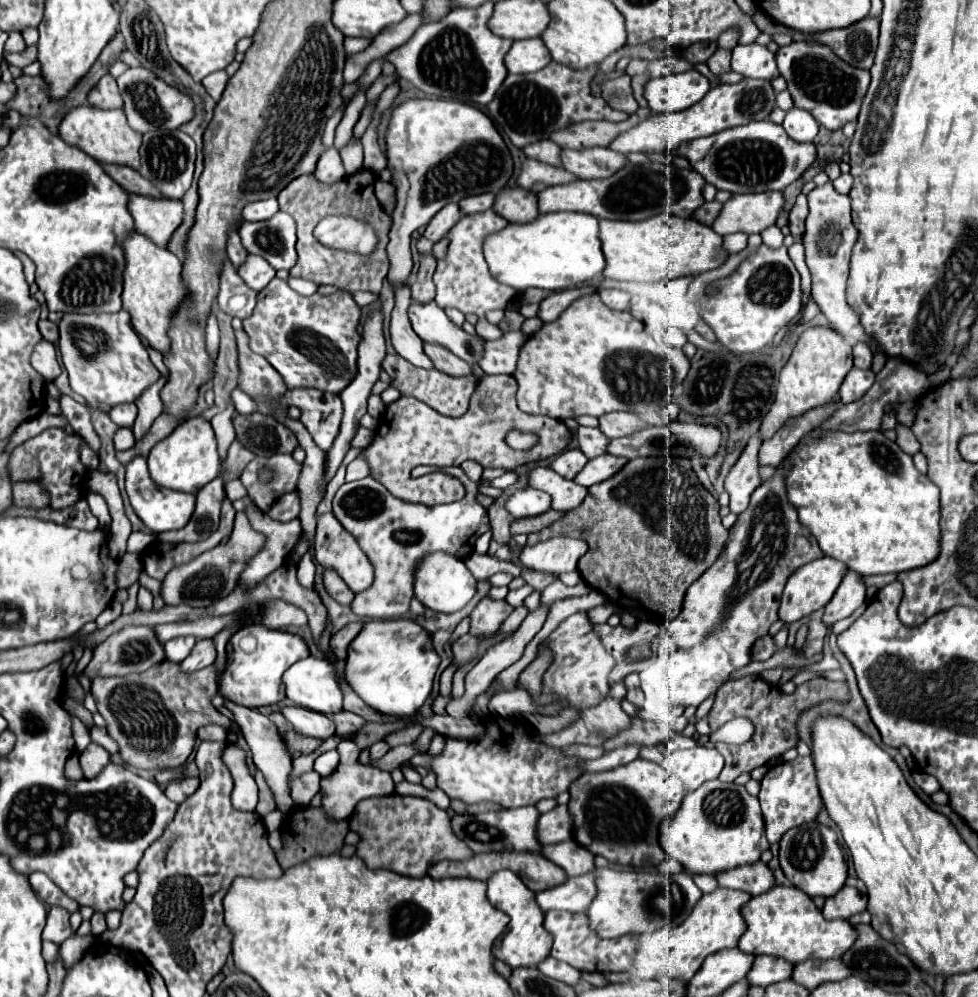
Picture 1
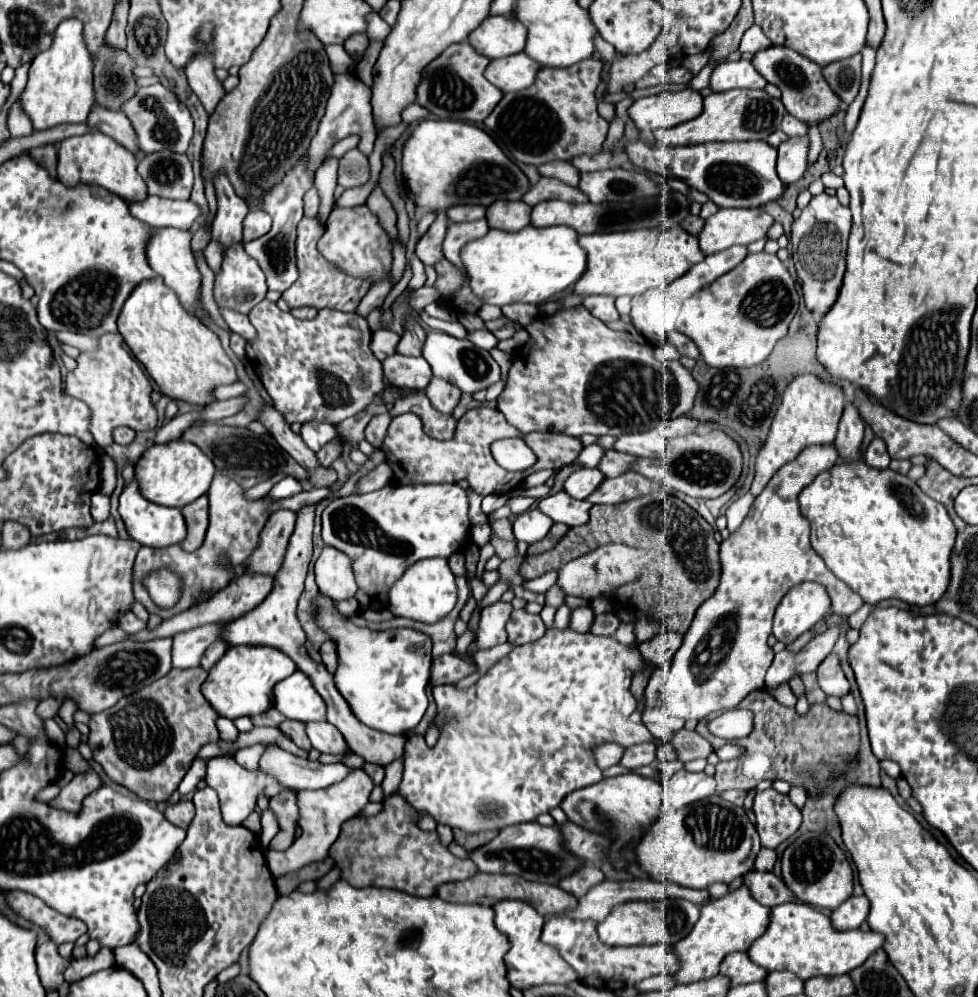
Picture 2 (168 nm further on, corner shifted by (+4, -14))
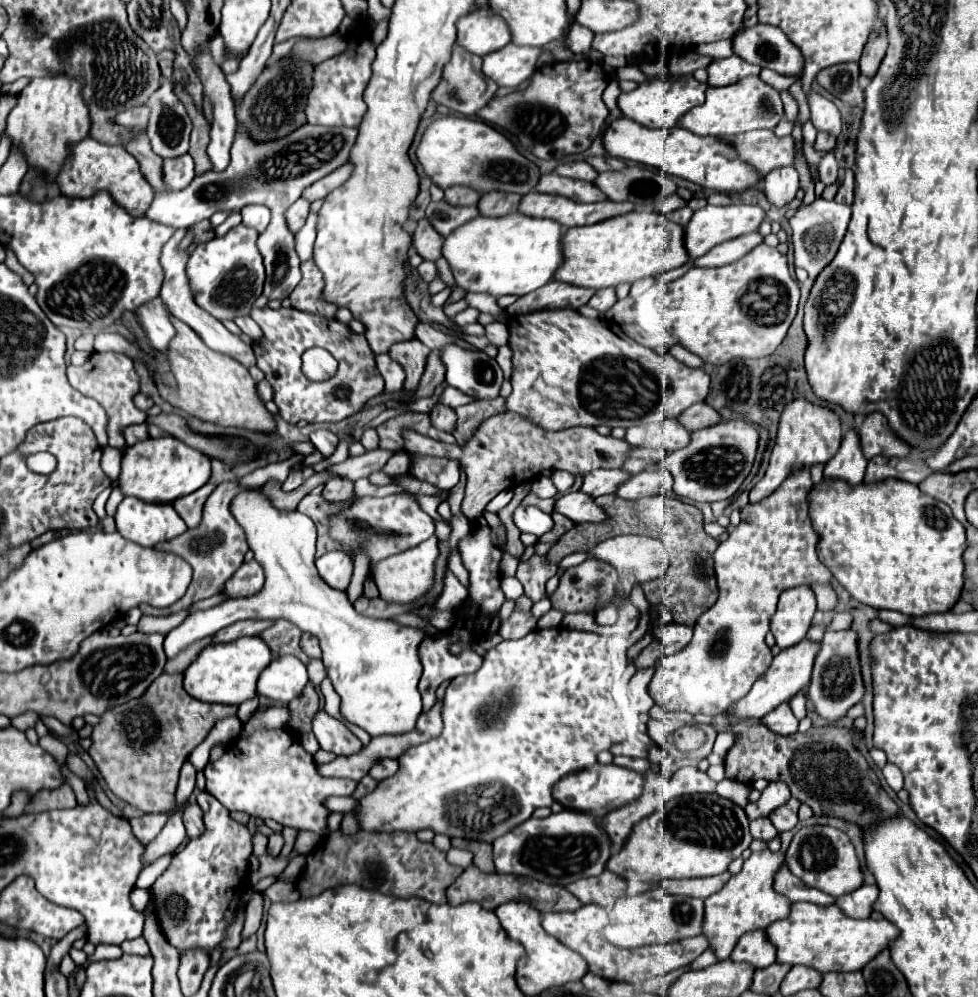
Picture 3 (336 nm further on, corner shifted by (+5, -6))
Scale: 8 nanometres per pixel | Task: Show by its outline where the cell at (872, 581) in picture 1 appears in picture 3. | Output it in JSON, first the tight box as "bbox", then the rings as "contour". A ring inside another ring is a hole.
{"bbox":[649,470,833,716],"contour":[[[799,470],[785,480],[779,490],[775,490],[769,498],[761,500],[759,504],[747,504],[741,510],[741,524],[719,544],[713,554],[715,578],[719,586],[719,598],[713,608],[709,608],[695,624],[693,640],[685,646],[685,650],[663,656],[657,666],[655,674],[649,682],[649,694],[657,706],[665,712],[689,712],[689,714],[707,714],[717,716],[723,714],[729,704],[743,698],[753,682],[765,674],[773,656],[769,646],[765,644],[765,634],[769,632],[769,616],[775,612],[777,598],[783,590],[795,588],[801,584],[829,584],[833,578],[829,568],[821,564],[815,552],[815,544],[819,540],[817,532],[813,530],[809,518],[809,492],[813,488],[809,470]]]}

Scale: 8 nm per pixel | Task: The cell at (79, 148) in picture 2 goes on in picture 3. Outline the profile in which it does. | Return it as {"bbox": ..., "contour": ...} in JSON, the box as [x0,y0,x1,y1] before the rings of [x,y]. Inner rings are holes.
{"bbox":[57,136,155,218],"contour":[[[91,136],[77,142],[77,146],[71,146],[71,154],[57,176],[57,184],[61,194],[69,198],[85,198],[85,196],[89,198],[99,190],[107,190],[111,198],[135,218],[145,216],[145,210],[151,206],[153,194],[155,194],[149,182],[141,176],[137,160],[123,146],[101,144]]]}

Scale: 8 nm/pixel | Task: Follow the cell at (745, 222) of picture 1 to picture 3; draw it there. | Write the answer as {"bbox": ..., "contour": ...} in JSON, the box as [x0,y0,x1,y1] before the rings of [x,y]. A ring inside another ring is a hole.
{"bbox":[683,204,765,260],"contour":[[[707,204],[705,208],[697,210],[693,214],[693,218],[689,220],[689,224],[683,230],[683,244],[685,250],[689,254],[691,260],[707,254],[713,246],[725,242],[725,240],[733,240],[737,236],[755,232],[759,228],[759,224],[765,220],[765,212],[759,206],[747,206],[747,204],[731,204],[731,206],[711,206]]]}

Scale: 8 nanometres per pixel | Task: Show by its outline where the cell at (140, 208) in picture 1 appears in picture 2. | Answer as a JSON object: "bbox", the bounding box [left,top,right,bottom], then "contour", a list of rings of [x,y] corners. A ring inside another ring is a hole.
{"bbox":[146,228,200,314],"contour":[[[154,228],[148,244],[146,244],[146,258],[148,258],[148,264],[154,272],[158,272],[166,286],[170,286],[182,306],[194,314],[194,308],[196,308],[196,298],[198,298],[198,288],[200,288],[200,272],[198,272],[198,266],[196,266],[196,260],[192,256],[192,248],[190,248],[190,240],[192,240],[192,232],[190,230],[178,230],[178,228]]]}

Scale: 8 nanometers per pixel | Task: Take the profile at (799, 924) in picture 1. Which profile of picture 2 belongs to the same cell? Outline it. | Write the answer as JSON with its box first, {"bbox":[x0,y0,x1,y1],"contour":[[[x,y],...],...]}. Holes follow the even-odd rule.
{"bbox":[748,902,884,980],"contour":[[[786,902],[770,908],[770,922],[766,932],[748,948],[750,960],[758,966],[772,970],[788,970],[798,978],[808,980],[814,976],[840,976],[860,966],[872,952],[882,946],[884,938],[876,932],[848,930],[838,932],[832,928],[830,918],[812,906]]]}

